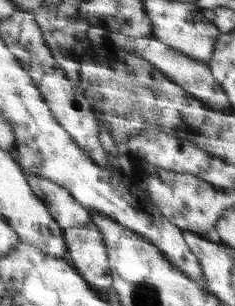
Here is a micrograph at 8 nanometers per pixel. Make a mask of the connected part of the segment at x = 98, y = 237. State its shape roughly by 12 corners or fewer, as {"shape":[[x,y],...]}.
{"shape":[[90,221],[64,229],[67,256],[93,288],[112,286],[108,247]]}

